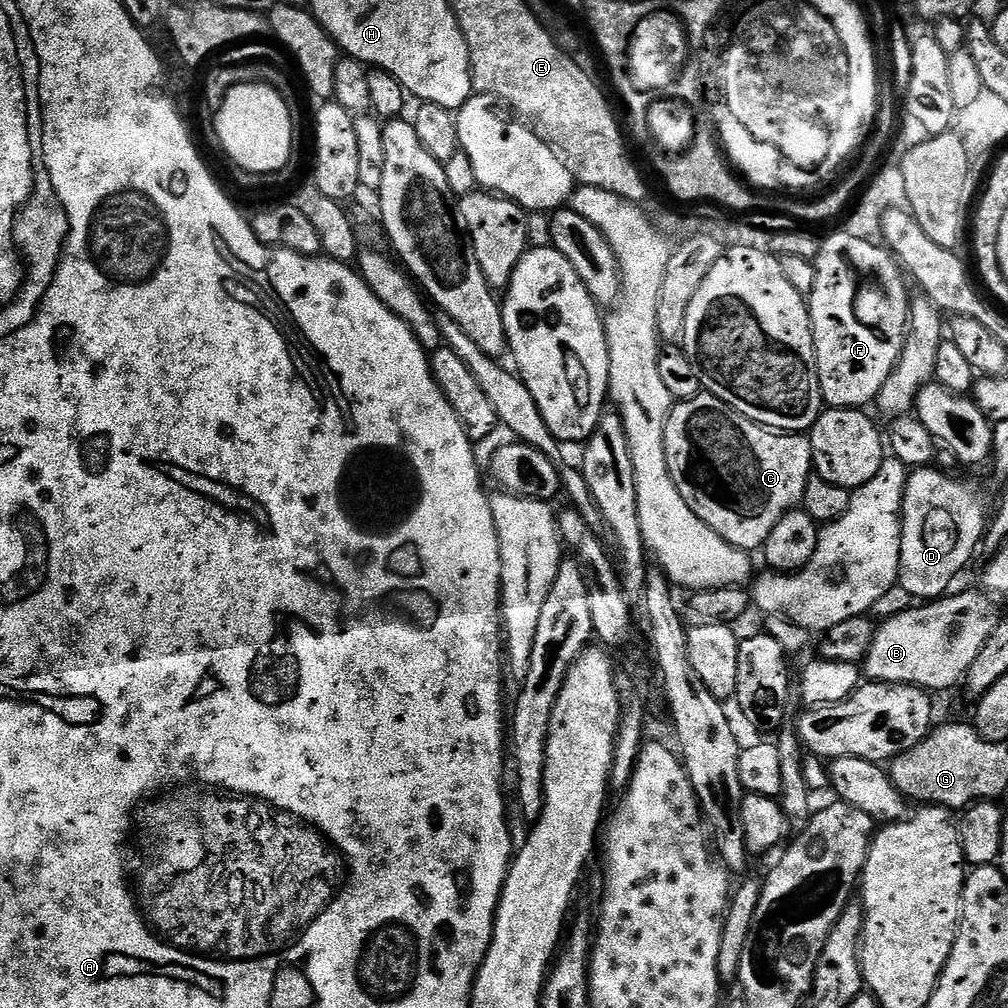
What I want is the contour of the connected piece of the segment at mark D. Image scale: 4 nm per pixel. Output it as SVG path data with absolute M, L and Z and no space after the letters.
M936 466L917 468L909 475L904 491L902 513L902 550L900 551L899 584L920 602L931 602L947 593L956 575L967 566L981 547L984 533L990 523L990 512L984 509L980 496L968 484L955 480L956 476Z

